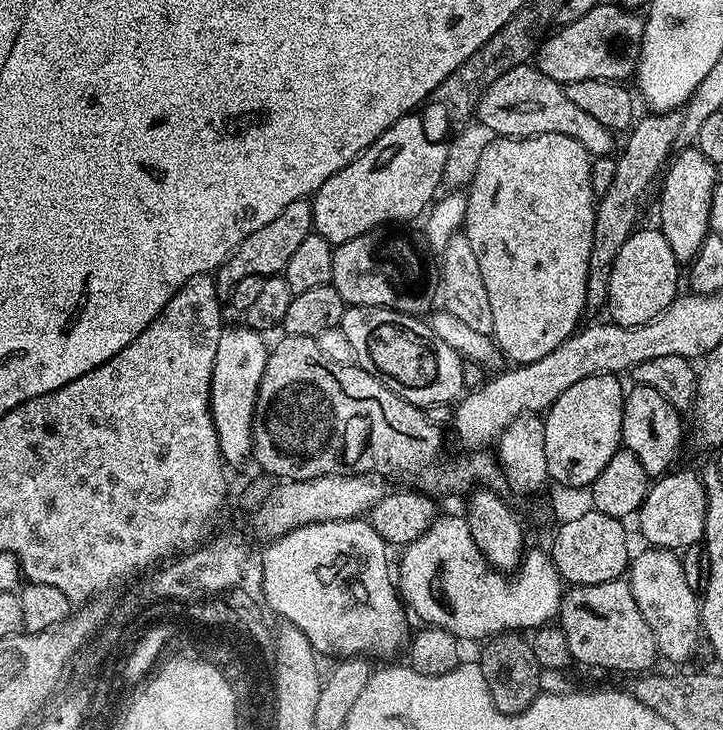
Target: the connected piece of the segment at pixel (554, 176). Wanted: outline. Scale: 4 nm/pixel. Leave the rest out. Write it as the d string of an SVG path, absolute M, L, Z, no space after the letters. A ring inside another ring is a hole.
M566 134L494 138L490 146L482 150L482 158L478 158L478 170L474 170L471 181L467 185L468 201L462 235L468 239L470 247L478 257L478 274L482 274L482 282L486 285L486 294L490 298L490 315L494 317L491 335L496 336L497 346L512 359L513 365L529 364L538 362L538 358L546 358L550 350L566 342L566 338L577 331L581 323L580 315L586 312L586 274L590 266L590 246L594 242L594 218L598 199L596 191L590 186L592 161L593 157L589 156L582 142L574 142L574 138L566 138Z

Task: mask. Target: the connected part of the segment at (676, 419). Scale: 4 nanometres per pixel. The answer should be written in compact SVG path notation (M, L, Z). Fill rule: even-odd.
M639 386L627 389L622 414L622 444L642 462L642 470L646 470L650 478L665 475L675 465L672 463L680 452L680 420L681 413L657 390Z

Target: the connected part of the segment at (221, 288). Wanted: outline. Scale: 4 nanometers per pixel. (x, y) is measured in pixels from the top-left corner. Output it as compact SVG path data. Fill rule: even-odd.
M295 200L290 202L290 206L286 206L286 210L282 210L282 214L278 218L274 218L274 222L266 222L266 226L262 226L262 230L254 230L254 234L250 234L236 247L235 252L216 269L214 279L216 281L216 291L221 297L231 297L234 286L238 282L242 282L242 278L247 276L270 276L281 275L286 266L286 262L290 262L294 250L298 250L298 246L307 236L313 235L312 226L312 205L308 200Z

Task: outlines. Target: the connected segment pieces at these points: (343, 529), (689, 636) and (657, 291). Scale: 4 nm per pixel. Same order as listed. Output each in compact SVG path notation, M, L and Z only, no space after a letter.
M357 518L354 520L307 524L301 528L290 530L284 536L275 537L269 544L272 545L265 550L264 557L260 560L260 580L264 583L262 600L269 604L271 611L277 617L280 617L283 621L293 623L298 630L302 630L302 634L306 634L306 638L317 653L324 655L325 652L328 656L336 656L335 658L356 658L361 654L368 654L364 652L373 652L376 656L392 656L399 648L401 651L405 647L410 636L410 627L408 628L408 620L404 617L406 608L402 603L397 585L394 583L393 573L392 576L388 573L388 552L390 552L390 548L378 534L378 530L374 530L367 519Z
M645 547L645 552L640 552L631 557L630 567L626 573L628 585L632 587L634 602L638 602L638 610L642 610L642 618L646 618L646 626L654 633L656 651L672 664L680 664L692 656L696 643L701 643L702 629L700 626L701 597L690 586L686 586L686 574L682 574L682 559L675 551L666 548Z
M659 227L643 228L626 238L626 246L618 250L614 270L610 270L606 311L612 315L609 316L611 323L618 326L642 326L650 322L650 318L658 318L658 314L676 300L676 287L682 284L682 268L674 258L674 250L670 250L670 242L666 242Z

